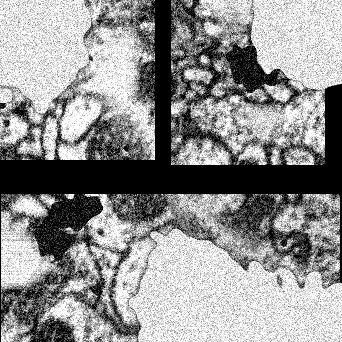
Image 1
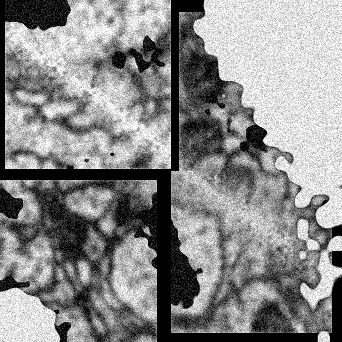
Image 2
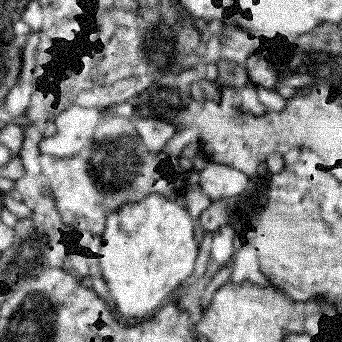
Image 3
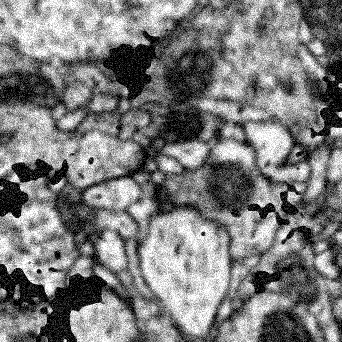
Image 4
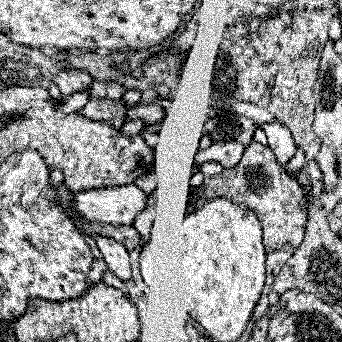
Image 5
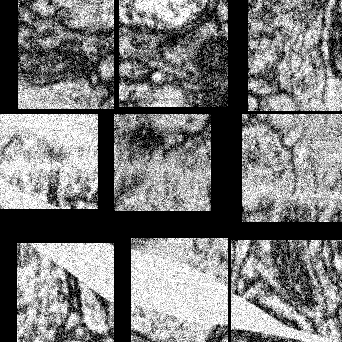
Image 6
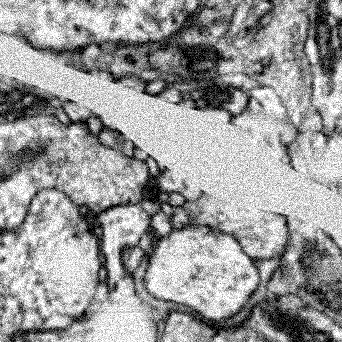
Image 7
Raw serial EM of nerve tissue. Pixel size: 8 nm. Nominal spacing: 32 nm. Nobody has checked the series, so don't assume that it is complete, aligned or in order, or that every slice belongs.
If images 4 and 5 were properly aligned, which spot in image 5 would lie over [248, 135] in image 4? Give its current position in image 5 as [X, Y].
[268, 139]

